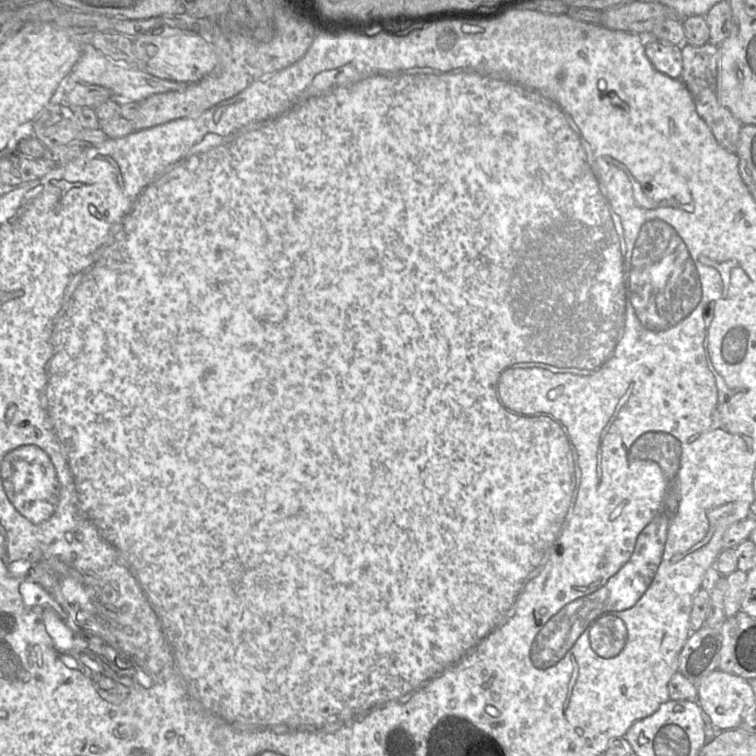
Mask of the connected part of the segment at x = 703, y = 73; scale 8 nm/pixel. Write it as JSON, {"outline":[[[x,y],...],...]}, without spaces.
{"outline":[[[710,42],[702,46],[693,46],[687,43],[682,44],[683,68],[681,80],[693,98],[698,115],[711,129],[717,142],[728,151],[736,153],[742,124],[717,99],[718,46]]]}

